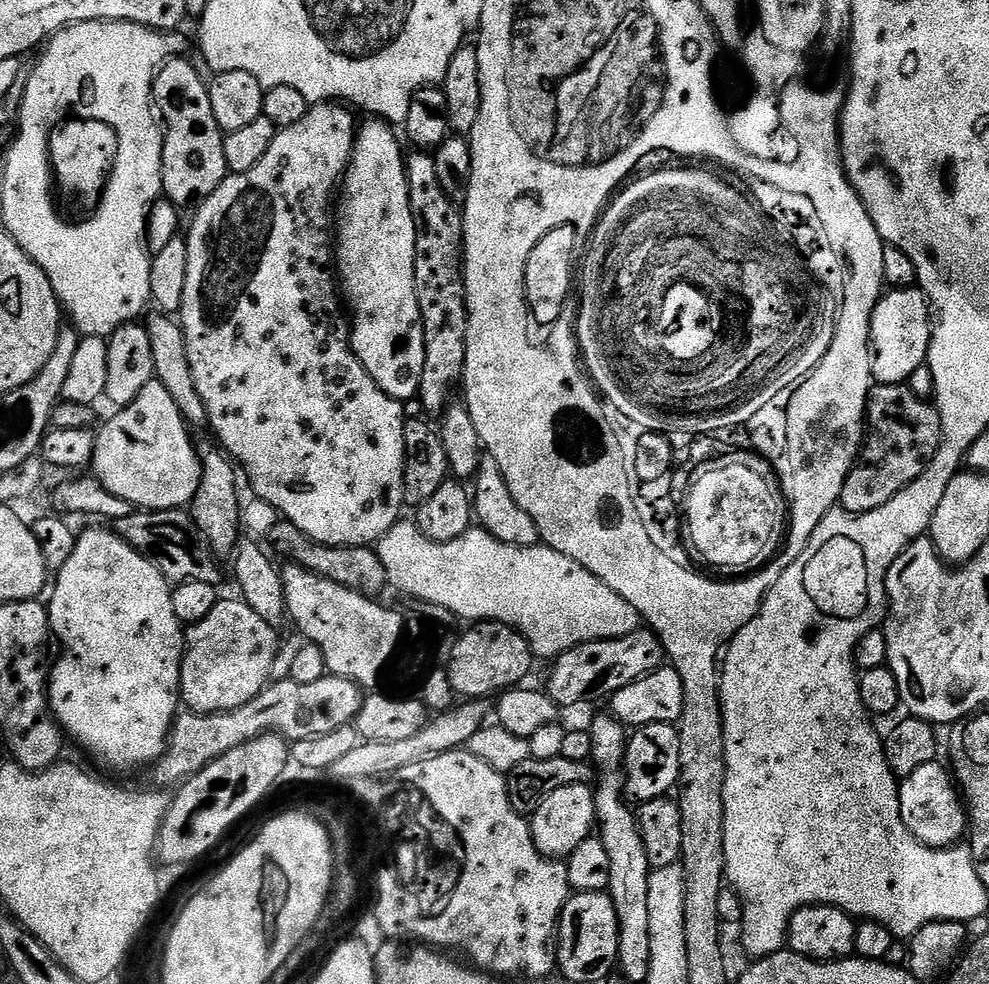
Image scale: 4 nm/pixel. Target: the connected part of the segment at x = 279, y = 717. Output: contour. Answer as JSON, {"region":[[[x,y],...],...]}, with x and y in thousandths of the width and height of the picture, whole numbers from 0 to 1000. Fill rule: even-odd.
{"region":[[[329,685],[317,693],[301,693],[294,689],[279,689],[274,693],[276,695],[268,694],[258,706],[231,724],[190,722],[185,725],[187,728],[179,727],[173,733],[164,760],[167,789],[177,795],[185,794],[233,761],[264,746],[278,746],[291,754],[328,748],[351,737],[359,729],[366,710],[360,692],[349,687]]]}

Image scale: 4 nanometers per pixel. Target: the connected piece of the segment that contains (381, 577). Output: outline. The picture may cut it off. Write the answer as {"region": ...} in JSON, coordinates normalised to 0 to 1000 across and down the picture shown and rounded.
{"region":[[[280,527],[270,539],[271,553],[283,565],[292,565],[294,572],[301,577],[307,577],[310,581],[316,581],[319,585],[330,587],[334,591],[342,591],[342,596],[350,596],[358,602],[367,602],[368,605],[377,608],[383,607],[384,601],[390,598],[392,588],[388,582],[386,571],[379,559],[372,555],[334,555],[322,553],[319,549],[304,545],[292,528]]]}

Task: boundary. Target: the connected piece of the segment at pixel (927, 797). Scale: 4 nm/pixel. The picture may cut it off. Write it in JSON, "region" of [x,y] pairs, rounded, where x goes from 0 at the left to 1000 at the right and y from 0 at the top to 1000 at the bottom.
{"region":[[[939,774],[929,776],[917,786],[918,789],[908,797],[908,833],[918,847],[930,858],[941,862],[958,859],[976,849],[977,822],[972,806],[953,775]]]}

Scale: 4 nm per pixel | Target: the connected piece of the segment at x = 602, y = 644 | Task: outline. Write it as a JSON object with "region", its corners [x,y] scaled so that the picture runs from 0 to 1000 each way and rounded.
{"region":[[[635,642],[616,650],[598,650],[587,652],[584,657],[573,659],[557,672],[558,680],[554,683],[552,704],[563,717],[582,715],[589,707],[598,705],[616,691],[619,697],[626,697],[643,691],[646,687],[660,682],[659,666],[665,663],[662,646],[651,642]]]}

